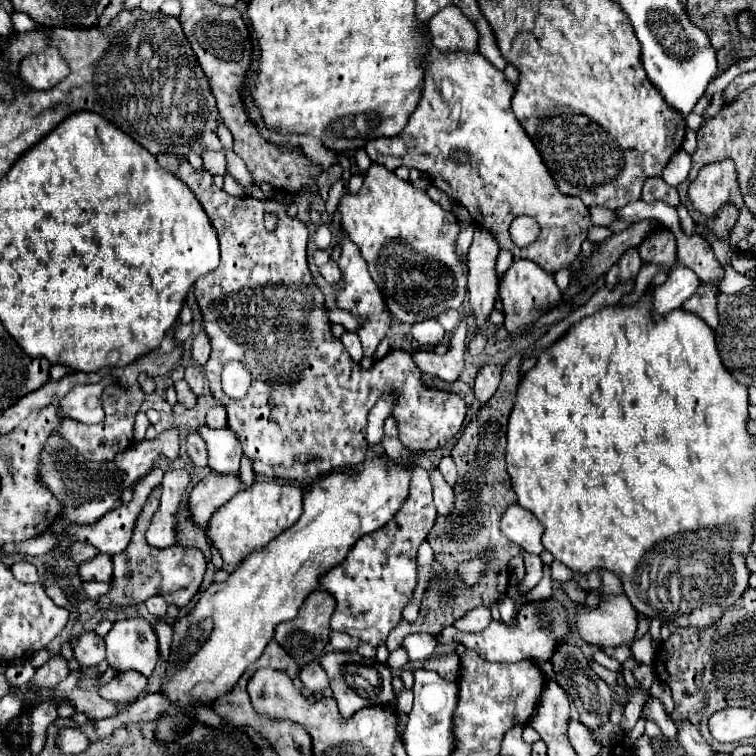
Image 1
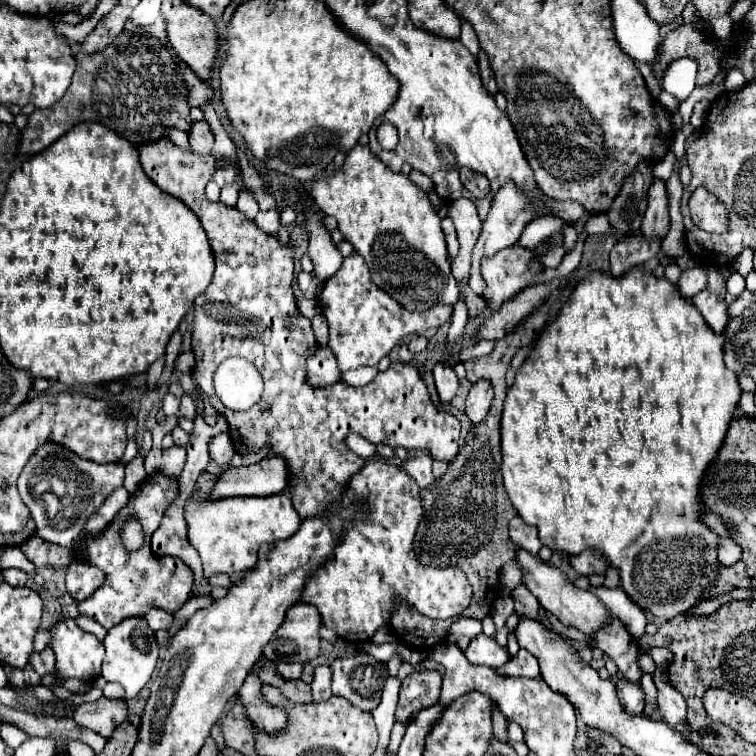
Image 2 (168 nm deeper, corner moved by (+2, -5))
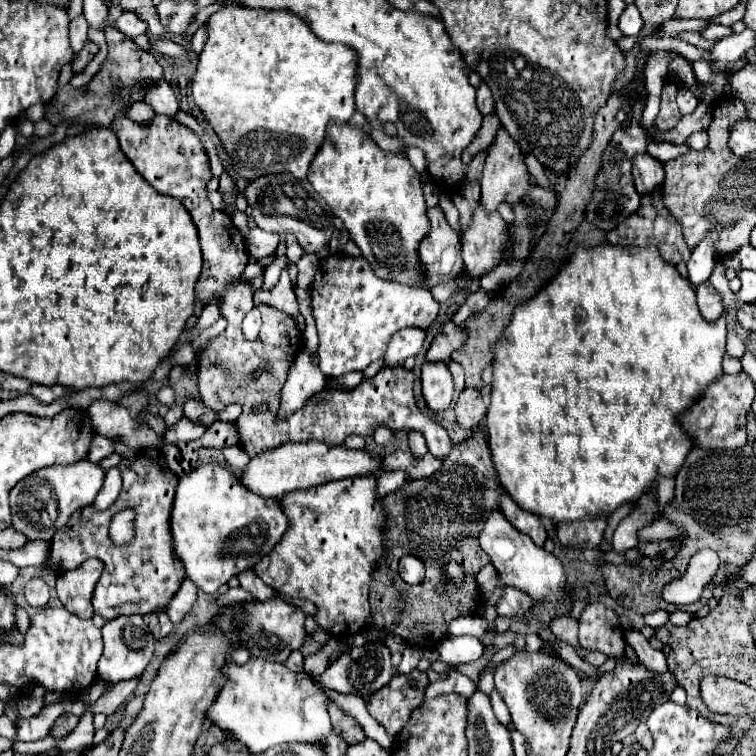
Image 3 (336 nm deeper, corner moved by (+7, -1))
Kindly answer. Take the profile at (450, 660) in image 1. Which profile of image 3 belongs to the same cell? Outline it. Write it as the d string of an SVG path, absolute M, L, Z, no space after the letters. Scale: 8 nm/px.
M417 669L407 675L395 675L389 685L369 697L367 709L387 729L387 735L395 737L409 721L409 713L423 703L427 685L427 675Z

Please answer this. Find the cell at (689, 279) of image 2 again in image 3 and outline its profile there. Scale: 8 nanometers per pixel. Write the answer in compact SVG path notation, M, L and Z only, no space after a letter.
M707 233L707 237L693 249L691 259L687 261L687 271L689 271L687 279L693 287L707 281L717 263L715 247L713 247L715 241L717 241L717 233Z

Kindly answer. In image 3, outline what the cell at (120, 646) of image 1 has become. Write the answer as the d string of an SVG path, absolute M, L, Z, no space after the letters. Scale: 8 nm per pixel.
M121 615L103 627L103 641L105 651L99 659L99 677L111 683L117 681L129 681L135 677L141 677L145 667L149 665L153 657L153 645L155 639L147 627L147 621L143 615Z

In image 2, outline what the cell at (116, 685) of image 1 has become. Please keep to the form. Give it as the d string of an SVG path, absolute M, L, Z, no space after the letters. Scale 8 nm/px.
M98 699L94 703L84 703L74 711L76 725L90 729L104 739L110 739L112 731L126 721L126 703L118 699Z

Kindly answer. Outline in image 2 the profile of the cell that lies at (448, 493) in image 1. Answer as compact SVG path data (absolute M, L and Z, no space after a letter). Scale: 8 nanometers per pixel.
M416 453L414 457L410 457L408 461L404 461L400 465L400 469L404 473L408 473L420 488L426 488L434 483L434 475L432 475L432 457L426 453Z

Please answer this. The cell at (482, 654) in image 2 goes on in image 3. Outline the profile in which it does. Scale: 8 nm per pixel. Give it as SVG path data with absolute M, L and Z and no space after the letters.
M447 635L445 641L439 645L439 655L441 661L447 665L461 665L461 663L471 663L477 661L483 655L483 643L471 635Z

